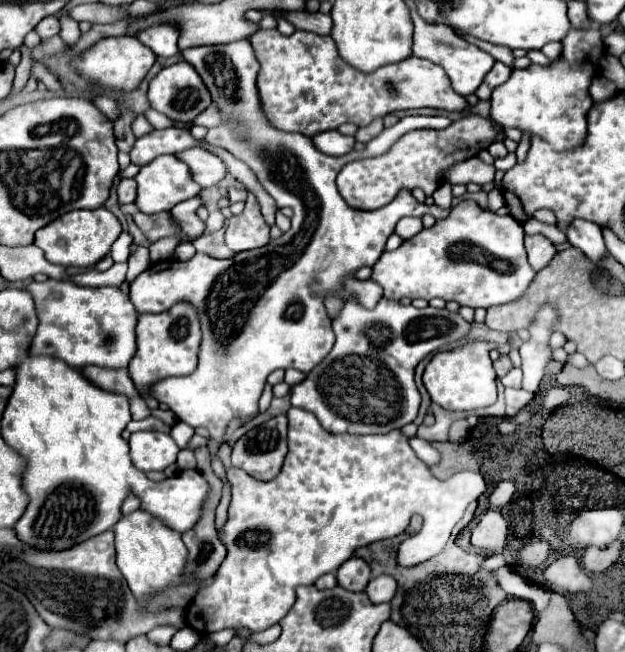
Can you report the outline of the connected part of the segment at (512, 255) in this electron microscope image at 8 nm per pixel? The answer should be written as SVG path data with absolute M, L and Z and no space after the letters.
M462 200L458 206L452 208L446 220L438 220L432 228L420 230L414 238L402 242L400 248L392 252L384 252L374 264L374 272L372 272L372 280L384 288L384 298L388 300L442 298L446 302L456 300L460 306L470 306L470 308L478 308L478 306L490 308L490 306L514 302L526 292L534 276L536 272L526 260L522 224L516 222L512 216L500 216L496 212L484 210L474 200Z

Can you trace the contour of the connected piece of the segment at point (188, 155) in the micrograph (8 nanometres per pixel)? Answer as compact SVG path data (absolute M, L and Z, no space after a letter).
M190 148L190 150L182 152L182 154L178 154L178 158L190 166L190 170L194 174L194 180L202 188L216 186L228 174L228 168L222 162L222 158L212 154L206 148Z

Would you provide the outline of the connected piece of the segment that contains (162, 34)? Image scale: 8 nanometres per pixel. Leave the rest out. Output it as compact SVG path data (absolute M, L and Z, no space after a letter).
M156 24L138 34L138 40L148 46L156 56L170 58L178 52L178 30L172 24Z

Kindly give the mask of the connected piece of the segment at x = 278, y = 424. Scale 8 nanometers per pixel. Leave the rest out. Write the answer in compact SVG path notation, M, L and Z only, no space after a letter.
M282 414L246 432L232 446L232 466L242 468L256 480L276 478L288 452L286 424L288 420Z

